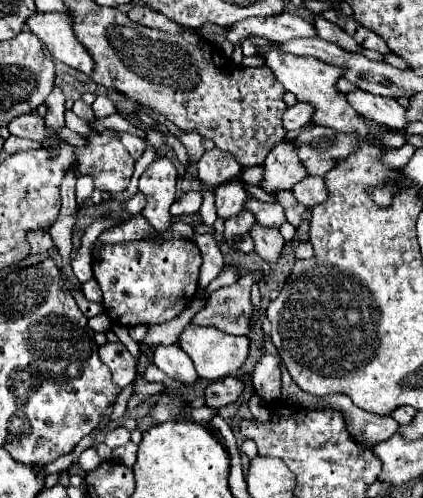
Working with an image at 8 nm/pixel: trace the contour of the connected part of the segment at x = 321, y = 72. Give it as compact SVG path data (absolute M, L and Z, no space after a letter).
M251 36L249 38L259 50L263 50L263 58L265 58L265 64L273 70L275 78L285 86L285 90L293 92L297 96L297 100L301 102L313 102L315 106L315 122L319 126L329 126L329 128L335 128L335 130L341 130L341 132L347 132L347 130L357 130L359 134L375 134L383 140L385 148L399 148L407 142L405 136L401 134L393 134L393 132L383 132L379 128L371 128L363 122L363 118L347 104L345 96L335 88L335 82L341 78L341 70L335 70L335 66L327 66L325 62L319 62L317 58L311 58L311 56L295 56L295 54L289 54L289 52L281 52L279 44L271 42L271 40L265 40L265 38L257 38L257 36Z

